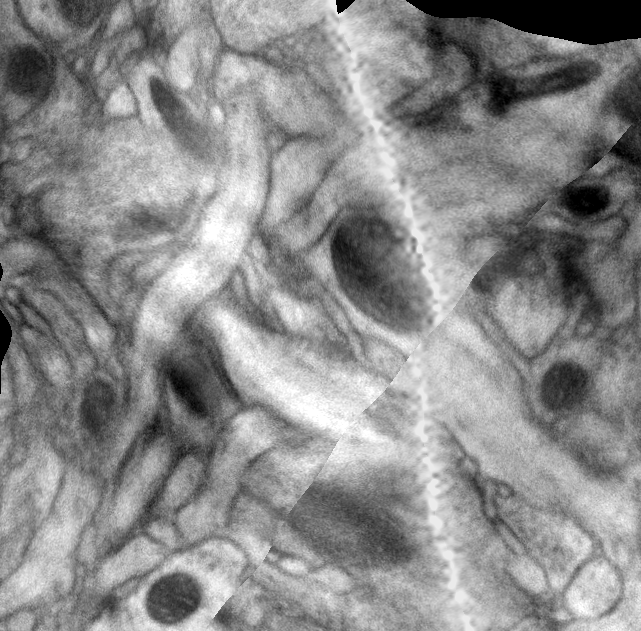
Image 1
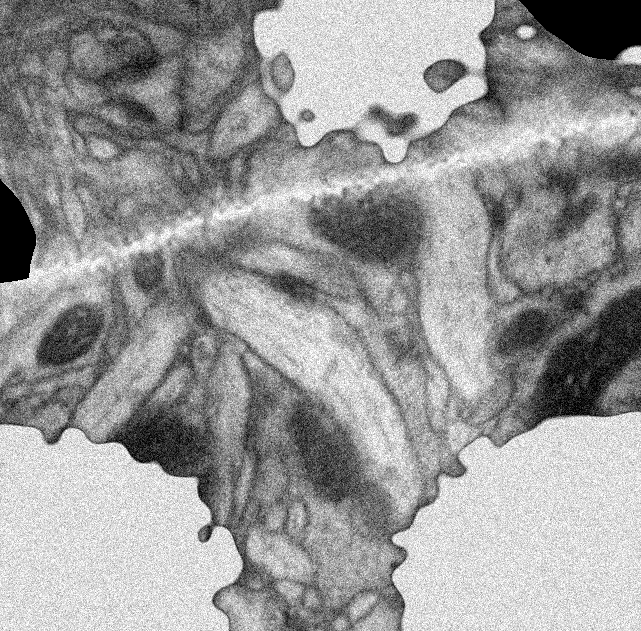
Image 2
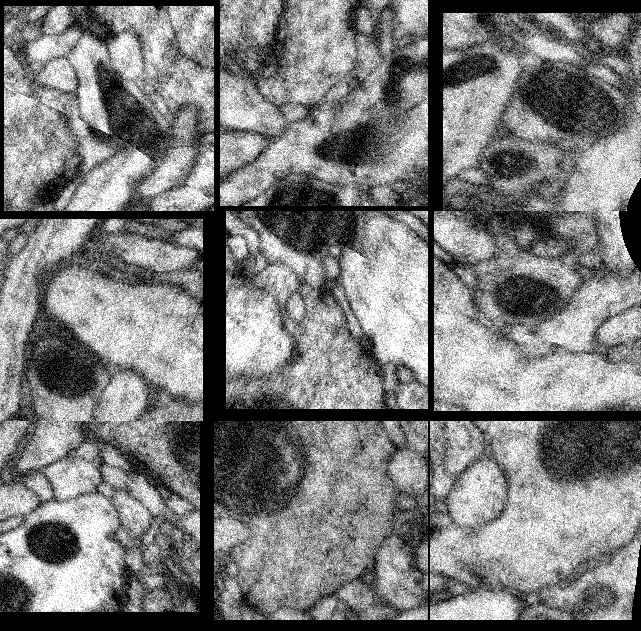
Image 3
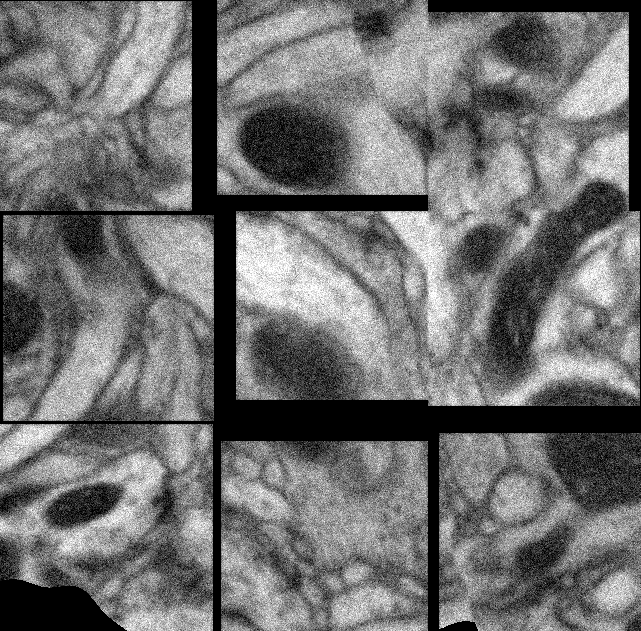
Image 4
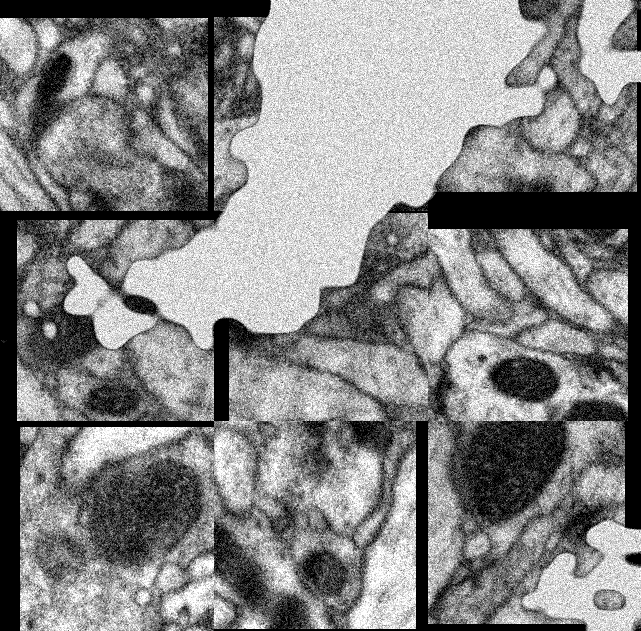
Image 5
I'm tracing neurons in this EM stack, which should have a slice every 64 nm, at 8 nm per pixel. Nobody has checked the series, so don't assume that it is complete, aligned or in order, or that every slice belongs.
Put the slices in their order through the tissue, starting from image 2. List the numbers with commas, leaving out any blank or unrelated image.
2, 4, 5, 1, 3

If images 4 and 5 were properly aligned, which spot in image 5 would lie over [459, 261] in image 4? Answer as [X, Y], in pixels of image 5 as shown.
[358, 584]

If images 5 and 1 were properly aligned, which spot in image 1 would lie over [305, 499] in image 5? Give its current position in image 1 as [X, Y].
[580, 313]

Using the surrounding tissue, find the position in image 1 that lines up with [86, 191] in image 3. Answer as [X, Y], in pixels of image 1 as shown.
[210, 226]

